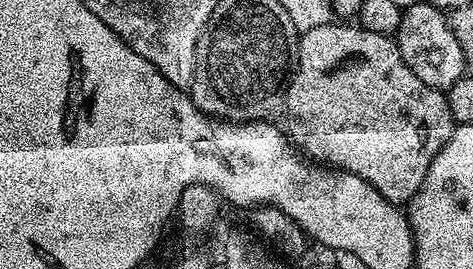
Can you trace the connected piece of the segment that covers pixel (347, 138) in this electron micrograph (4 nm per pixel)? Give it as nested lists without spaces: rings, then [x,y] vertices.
[[[331,23],[320,27],[312,27],[312,31],[299,36],[298,63],[294,67],[294,76],[290,79],[290,86],[286,88],[285,116],[288,115],[294,120],[294,125],[298,128],[299,142],[297,141],[297,144],[307,158],[318,163],[325,163],[335,169],[343,169],[352,175],[360,175],[360,179],[372,183],[372,187],[376,187],[376,191],[380,191],[380,195],[384,195],[384,199],[388,199],[393,205],[405,206],[418,194],[424,183],[424,177],[428,175],[428,167],[432,167],[432,159],[436,159],[436,155],[444,148],[448,139],[454,133],[456,122],[452,111],[448,107],[448,99],[443,90],[428,87],[428,83],[424,83],[417,77],[413,73],[412,67],[408,67],[408,63],[404,63],[404,55],[400,55],[400,47],[393,36],[368,31],[354,23],[338,24],[342,25]]]

